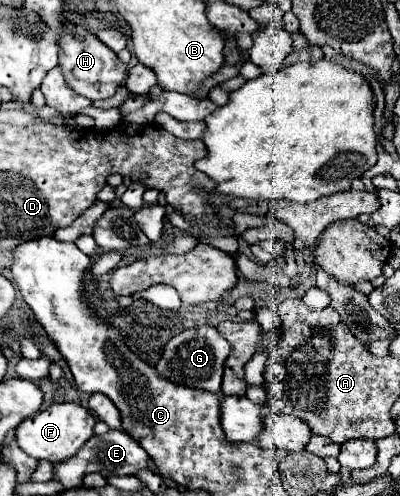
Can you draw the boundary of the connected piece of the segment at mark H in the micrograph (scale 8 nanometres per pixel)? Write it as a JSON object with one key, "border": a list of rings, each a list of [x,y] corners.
{"border":[[[66,21],[64,31],[58,37],[58,47],[60,47],[60,61],[58,67],[66,79],[66,85],[86,97],[86,99],[108,99],[116,93],[116,89],[124,83],[126,79],[126,65],[116,57],[112,49],[108,49],[96,35],[92,35],[86,27],[82,25],[72,25]]]}

